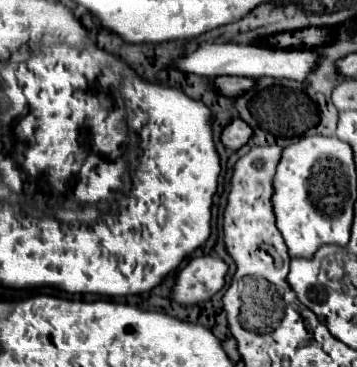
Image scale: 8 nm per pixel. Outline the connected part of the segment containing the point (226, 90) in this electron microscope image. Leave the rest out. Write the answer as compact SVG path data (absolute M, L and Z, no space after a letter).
M223 75L223 77L213 79L213 87L223 97L237 97L237 95L241 95L247 89L253 87L253 79L247 79L247 77L225 77Z

